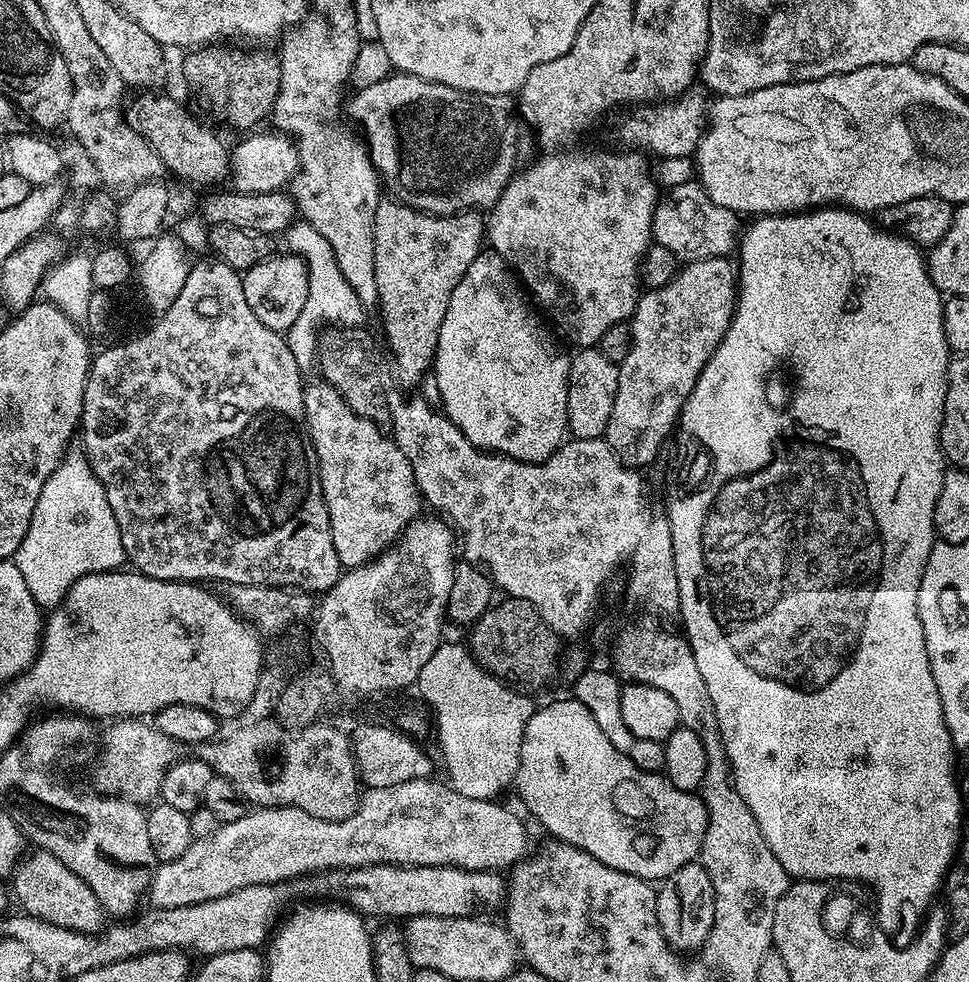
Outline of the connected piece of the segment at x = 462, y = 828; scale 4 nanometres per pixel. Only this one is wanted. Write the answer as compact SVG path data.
M436 778L427 780L411 780L402 782L398 786L386 786L385 788L368 788L361 795L360 805L350 814L350 818L330 822L322 818L314 818L314 814L306 814L306 810L297 808L256 808L249 811L238 822L221 824L220 829L210 838L205 840L193 840L192 844L178 858L165 860L152 873L152 880L148 883L146 900L152 908L165 908L174 910L176 906L194 906L198 902L206 902L210 898L222 898L234 890L242 890L246 886L262 886L263 884L282 884L290 880L296 880L300 876L310 876L317 872L329 872L331 868L361 868L371 864L401 864L403 868L417 868L418 866L446 866L447 868L465 868L471 872L486 872L489 870L511 870L529 855L528 832L524 824L508 808L503 808L496 800L475 800L466 798L466 794L458 794L447 783L439 784Z

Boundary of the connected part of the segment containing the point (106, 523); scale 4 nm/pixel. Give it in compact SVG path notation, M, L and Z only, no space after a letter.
M62 466L56 470L42 486L42 494L38 494L38 506L34 506L30 518L30 530L26 532L26 538L22 540L22 546L14 557L18 570L22 570L26 587L41 610L59 606L79 580L90 575L117 571L126 560L122 534L118 530L114 510L110 510L110 502L106 502L106 490L102 482L98 482L92 469L87 466L68 467Z

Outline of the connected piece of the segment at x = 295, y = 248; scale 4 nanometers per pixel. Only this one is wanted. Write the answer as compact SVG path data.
M303 220L295 221L285 233L287 248L293 255L300 257L307 266L307 298L306 306L302 306L302 314L294 322L294 326L287 333L286 339L298 366L302 370L315 365L318 360L318 337L325 326L343 326L355 328L363 325L366 309L360 303L358 294L350 290L350 282L342 278L342 270L338 270L338 260L334 258L334 250L322 234L318 234Z

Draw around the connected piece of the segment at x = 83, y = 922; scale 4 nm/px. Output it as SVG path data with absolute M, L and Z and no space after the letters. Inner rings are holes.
M32 850L21 859L10 877L10 892L15 903L17 900L27 915L47 924L89 934L95 934L105 927L106 913L98 898L94 898L94 890L90 890L90 886L86 886L86 882L82 882L82 878L78 878L70 866L62 866L62 862L58 862L58 858L49 852Z

